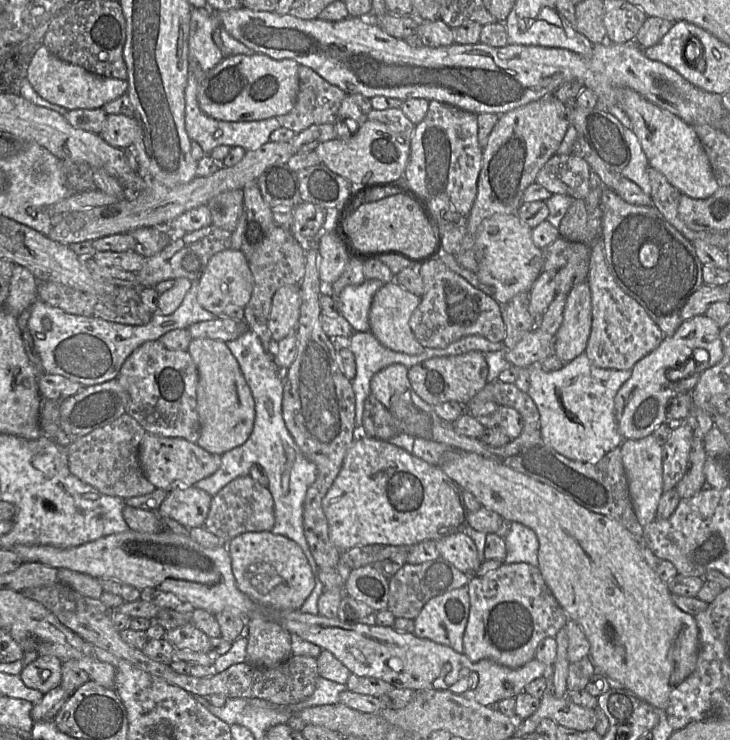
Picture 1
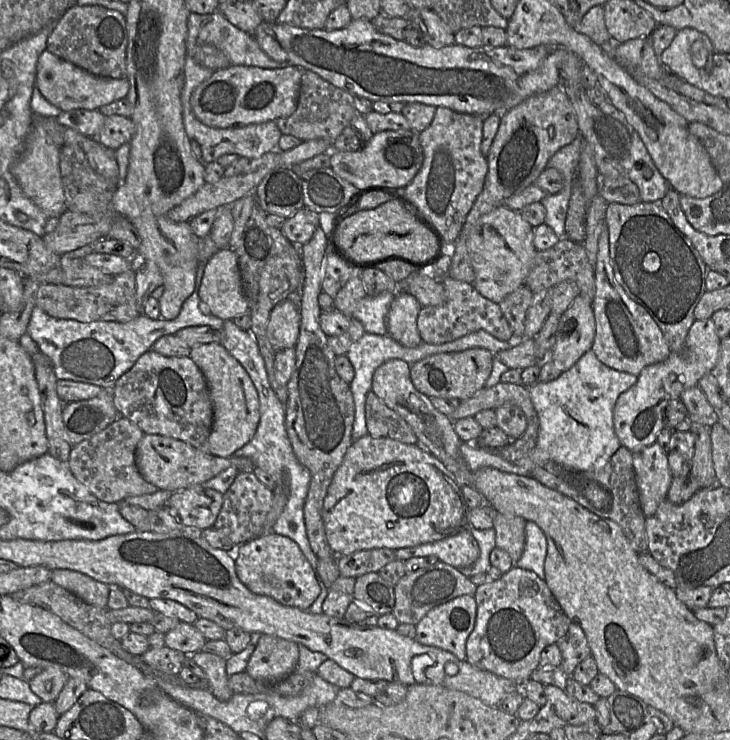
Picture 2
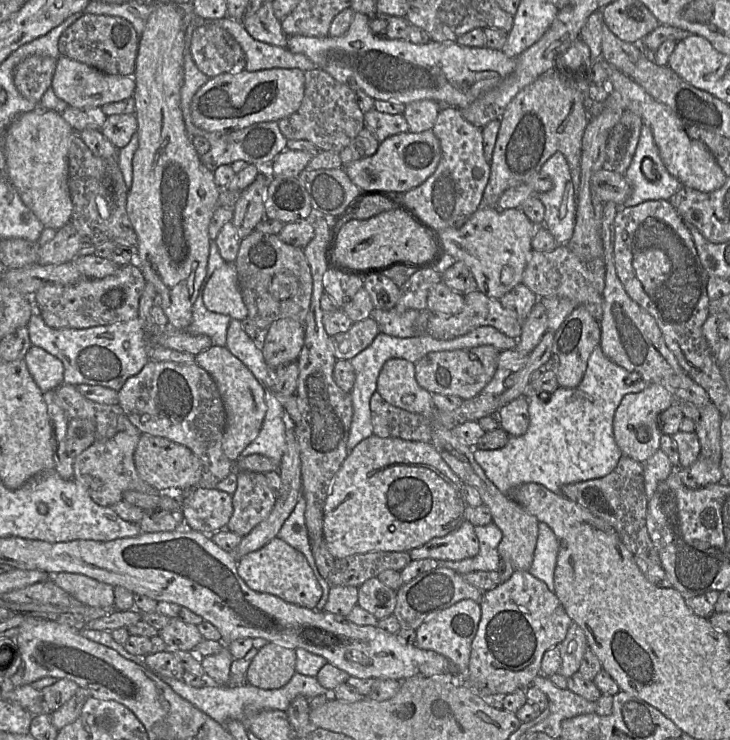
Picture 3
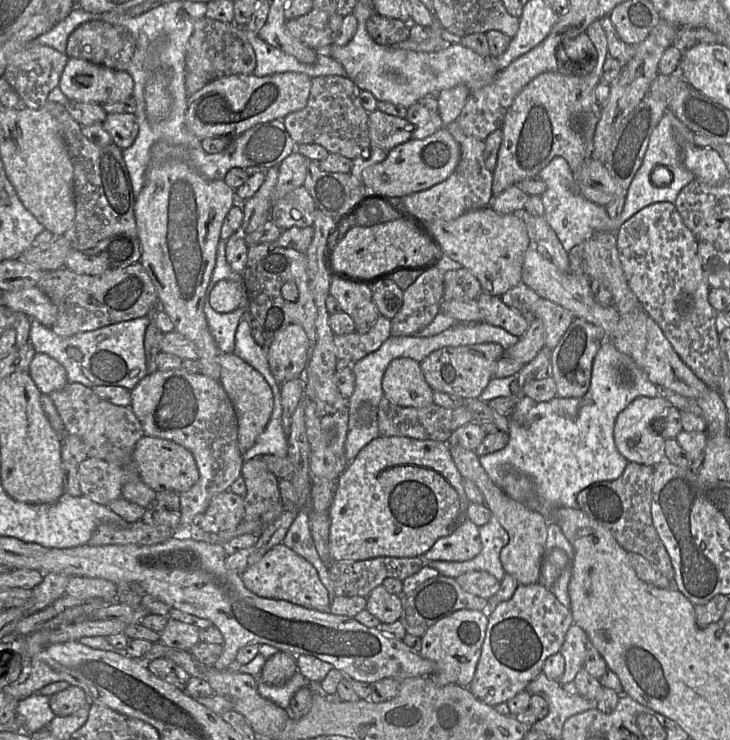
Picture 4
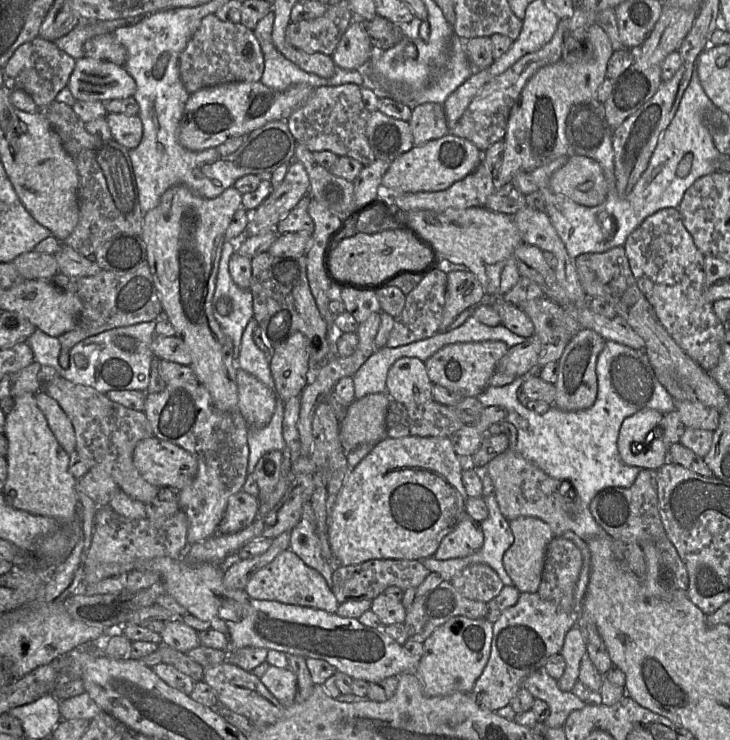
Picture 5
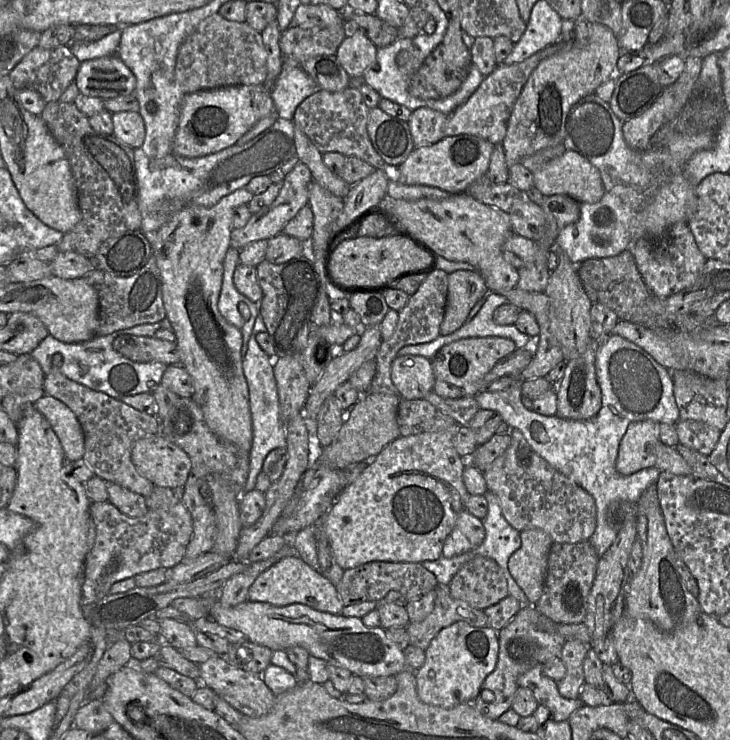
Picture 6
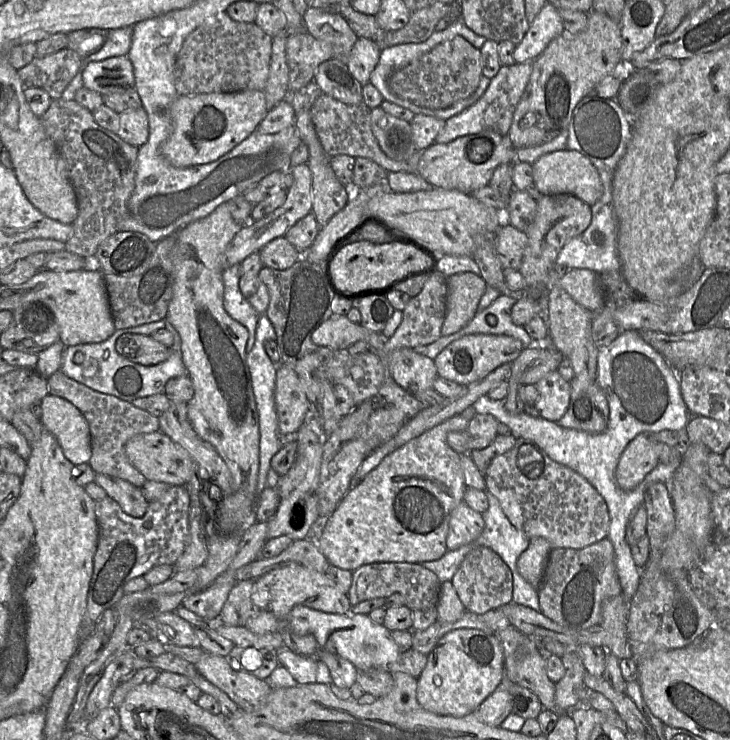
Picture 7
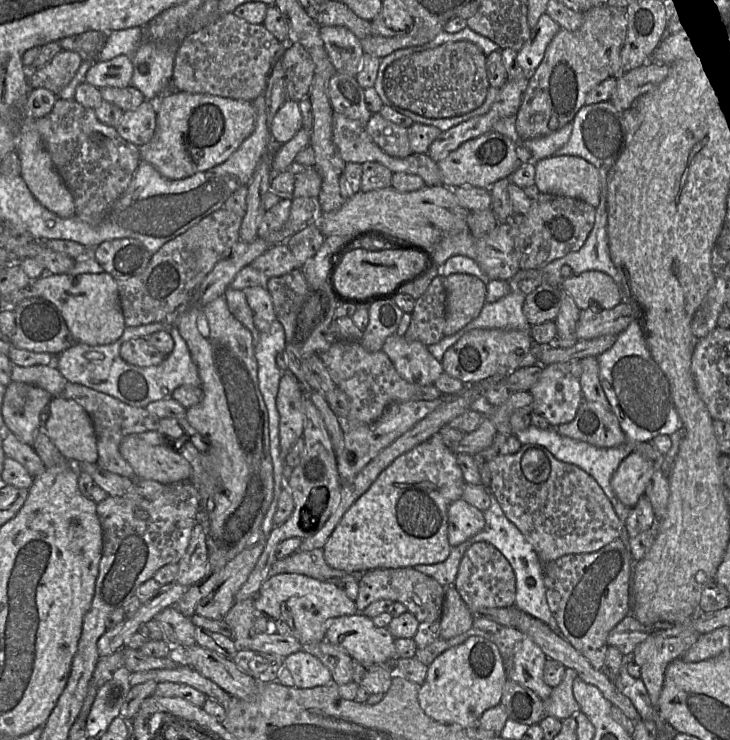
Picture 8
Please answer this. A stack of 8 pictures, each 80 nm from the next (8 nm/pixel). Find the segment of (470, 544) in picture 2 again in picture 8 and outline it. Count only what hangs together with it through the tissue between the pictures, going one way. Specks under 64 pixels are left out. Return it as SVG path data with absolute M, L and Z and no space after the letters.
M460 498L448 508L448 542L451 547L470 539L485 527L484 513Z

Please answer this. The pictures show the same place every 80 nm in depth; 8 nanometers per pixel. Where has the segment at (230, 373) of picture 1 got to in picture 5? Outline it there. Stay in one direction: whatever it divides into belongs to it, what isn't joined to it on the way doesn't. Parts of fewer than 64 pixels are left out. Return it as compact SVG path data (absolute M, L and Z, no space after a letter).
M242 368L237 369L238 411L249 429L265 427L276 407L276 394L259 379Z

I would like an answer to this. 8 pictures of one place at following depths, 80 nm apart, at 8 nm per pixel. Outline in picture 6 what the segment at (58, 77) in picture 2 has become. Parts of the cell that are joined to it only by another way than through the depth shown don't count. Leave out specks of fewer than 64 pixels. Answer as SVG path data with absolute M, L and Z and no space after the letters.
M117 55L81 62L74 82L81 94L102 100L132 94L136 87L136 77Z

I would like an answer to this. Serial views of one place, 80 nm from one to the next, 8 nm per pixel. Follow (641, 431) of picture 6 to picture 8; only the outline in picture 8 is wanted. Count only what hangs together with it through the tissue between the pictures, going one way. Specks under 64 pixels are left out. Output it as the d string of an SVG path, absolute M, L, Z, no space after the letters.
M632 451L613 473L611 486L617 498L627 507L633 508L644 495L654 468L648 459Z

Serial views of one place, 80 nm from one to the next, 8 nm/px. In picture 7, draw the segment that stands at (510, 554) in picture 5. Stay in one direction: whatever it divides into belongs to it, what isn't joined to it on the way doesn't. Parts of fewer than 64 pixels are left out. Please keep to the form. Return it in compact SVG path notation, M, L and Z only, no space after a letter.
M533 537L529 539L527 549L517 560L518 572L535 589L539 589L541 585L551 549L545 538Z

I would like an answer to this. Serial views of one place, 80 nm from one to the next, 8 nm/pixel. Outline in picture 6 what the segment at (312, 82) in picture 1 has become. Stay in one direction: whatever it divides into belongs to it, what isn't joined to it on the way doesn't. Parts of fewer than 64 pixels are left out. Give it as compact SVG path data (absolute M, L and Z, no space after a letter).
M349 86L338 92L318 89L299 104L292 121L322 154L338 152L346 157L355 156L375 169L386 170L390 166L376 152L368 135L367 123L370 110L358 86Z

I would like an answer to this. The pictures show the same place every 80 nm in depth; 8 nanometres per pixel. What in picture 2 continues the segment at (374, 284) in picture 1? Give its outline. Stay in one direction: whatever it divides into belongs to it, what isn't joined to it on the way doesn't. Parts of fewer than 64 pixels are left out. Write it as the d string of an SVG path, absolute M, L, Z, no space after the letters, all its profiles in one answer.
M389 291L367 295L357 302L351 317L362 323L366 333L387 335L386 319L394 296Z

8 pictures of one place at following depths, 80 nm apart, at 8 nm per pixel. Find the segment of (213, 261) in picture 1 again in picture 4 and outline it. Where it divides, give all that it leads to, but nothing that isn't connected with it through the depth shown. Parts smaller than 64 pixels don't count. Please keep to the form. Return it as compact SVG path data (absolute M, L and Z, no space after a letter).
M242 279L217 282L209 293L208 302L218 313L230 313L238 308L246 308L247 293Z

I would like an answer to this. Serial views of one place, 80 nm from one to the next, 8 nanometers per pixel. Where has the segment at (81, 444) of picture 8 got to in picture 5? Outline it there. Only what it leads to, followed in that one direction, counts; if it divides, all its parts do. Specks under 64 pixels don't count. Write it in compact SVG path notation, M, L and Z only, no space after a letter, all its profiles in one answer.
M44 390L36 395L36 403L44 414L47 424L64 451L71 454L76 450L76 437L73 425L58 402Z

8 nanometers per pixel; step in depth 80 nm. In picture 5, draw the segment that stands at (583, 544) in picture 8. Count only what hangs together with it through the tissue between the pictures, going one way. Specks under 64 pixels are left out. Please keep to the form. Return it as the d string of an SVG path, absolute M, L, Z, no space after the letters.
M506 419L501 423L503 433L509 438L509 446L506 451L487 464L486 474L493 483L494 493L502 515L508 521L521 516L539 518L551 527L554 538L562 537L565 532L572 531L571 526L577 515L575 491L571 483L548 476L536 465L526 460L516 451L518 437L516 427Z

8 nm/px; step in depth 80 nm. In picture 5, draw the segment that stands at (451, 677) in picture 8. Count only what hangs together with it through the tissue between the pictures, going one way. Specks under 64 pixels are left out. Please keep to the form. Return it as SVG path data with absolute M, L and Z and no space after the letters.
M455 616L438 626L423 643L423 655L416 674L427 696L443 696L454 692L471 693L491 653L493 623L487 618L470 619Z

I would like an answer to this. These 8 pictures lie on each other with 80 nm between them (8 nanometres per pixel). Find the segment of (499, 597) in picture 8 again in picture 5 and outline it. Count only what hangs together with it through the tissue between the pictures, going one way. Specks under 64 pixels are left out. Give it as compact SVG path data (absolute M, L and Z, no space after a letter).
M472 564L452 580L452 585L465 598L488 603L505 586L497 572L487 564Z

